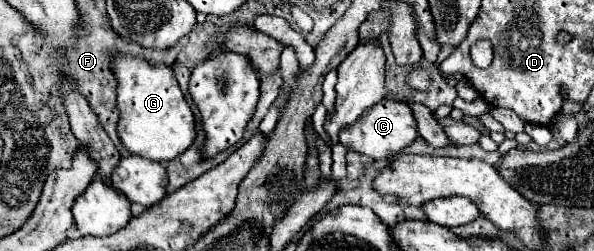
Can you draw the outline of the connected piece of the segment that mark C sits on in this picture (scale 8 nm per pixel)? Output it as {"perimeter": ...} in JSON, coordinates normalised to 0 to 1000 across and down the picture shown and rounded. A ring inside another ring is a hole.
{"perimeter":[[[640,398],[636,414],[620,430],[599,478],[599,494],[576,518],[572,574],[586,582],[586,590],[593,590],[593,598],[599,598],[606,614],[616,614],[616,622],[623,622],[630,637],[640,637],[640,629],[667,622],[673,598],[690,582],[700,550],[704,550],[704,494],[700,494],[700,470],[694,454],[694,430],[684,406]]]}

